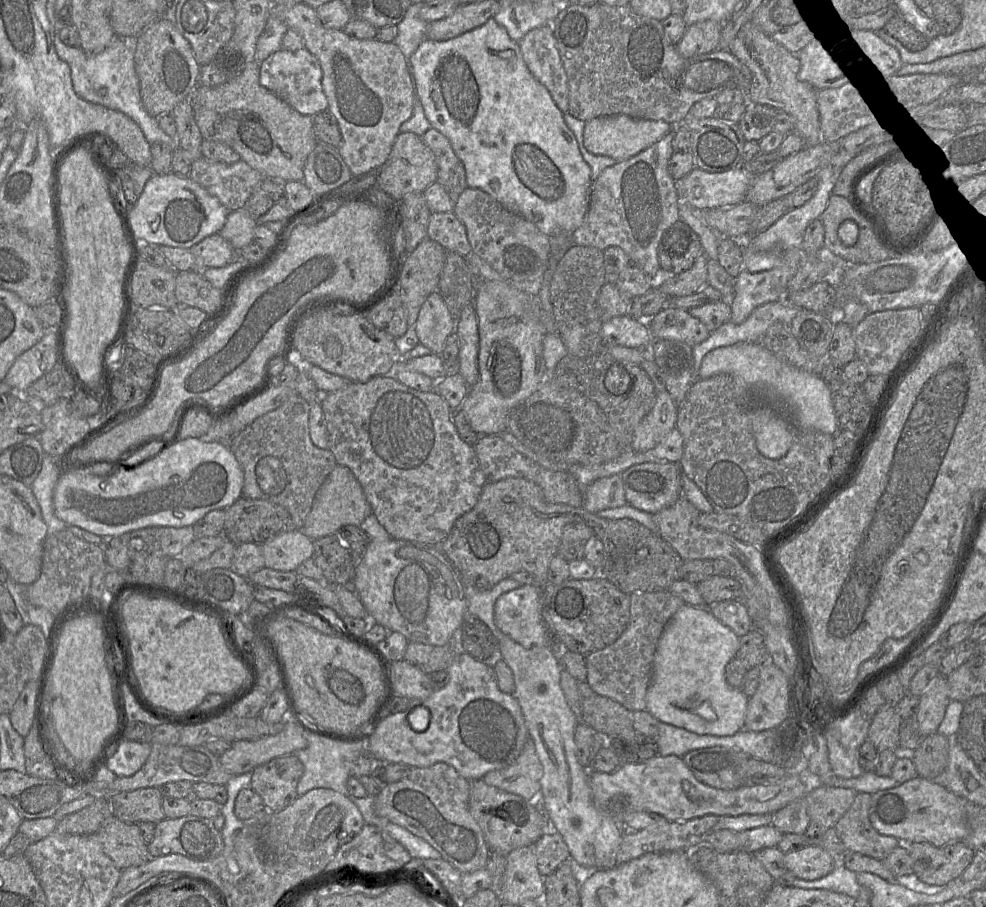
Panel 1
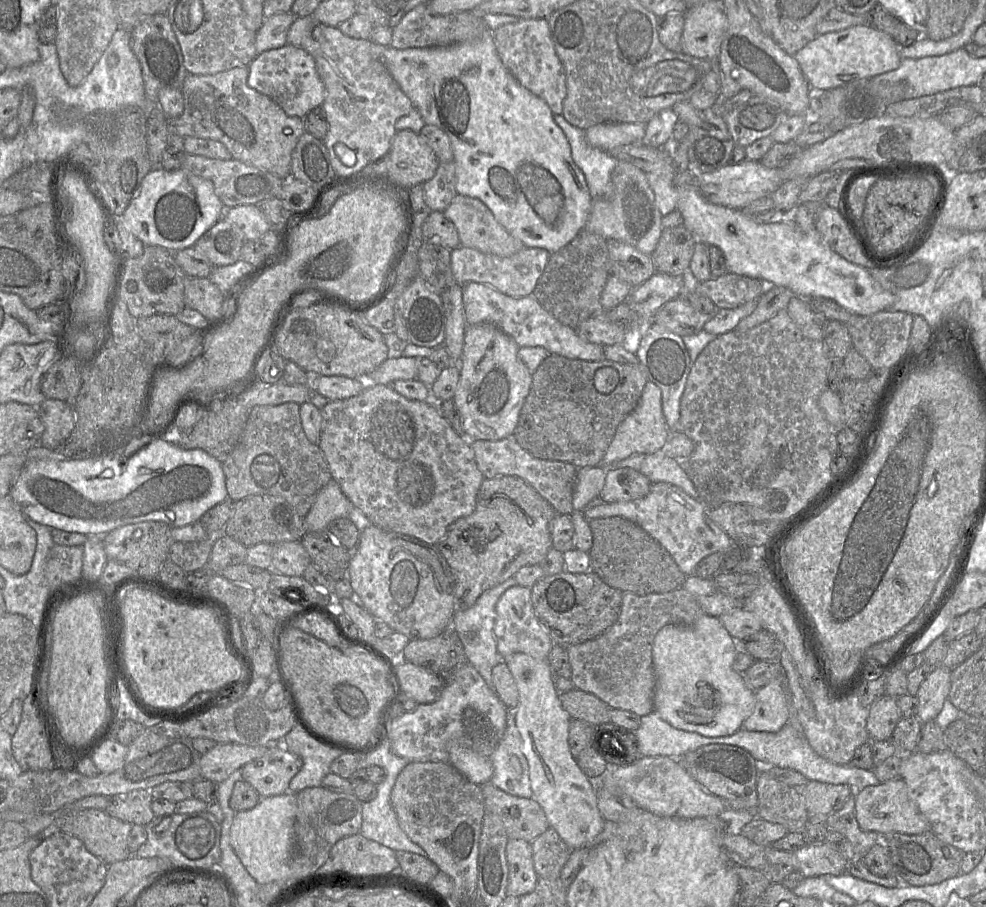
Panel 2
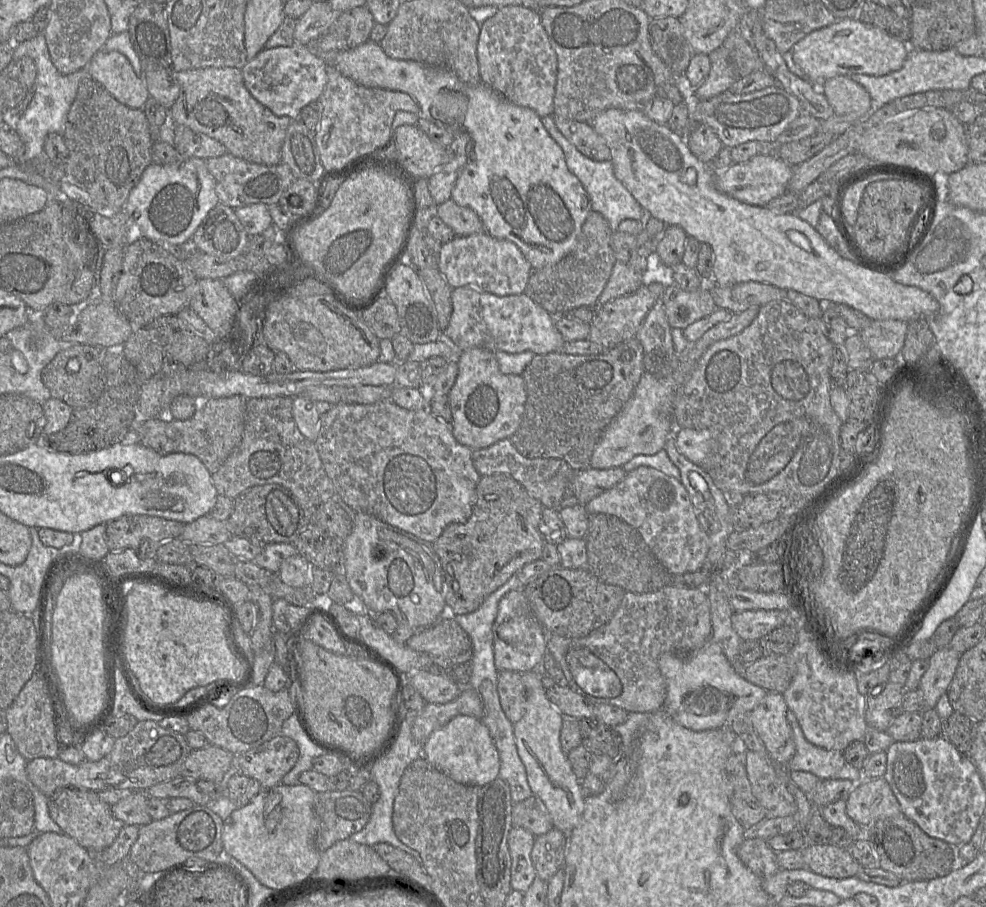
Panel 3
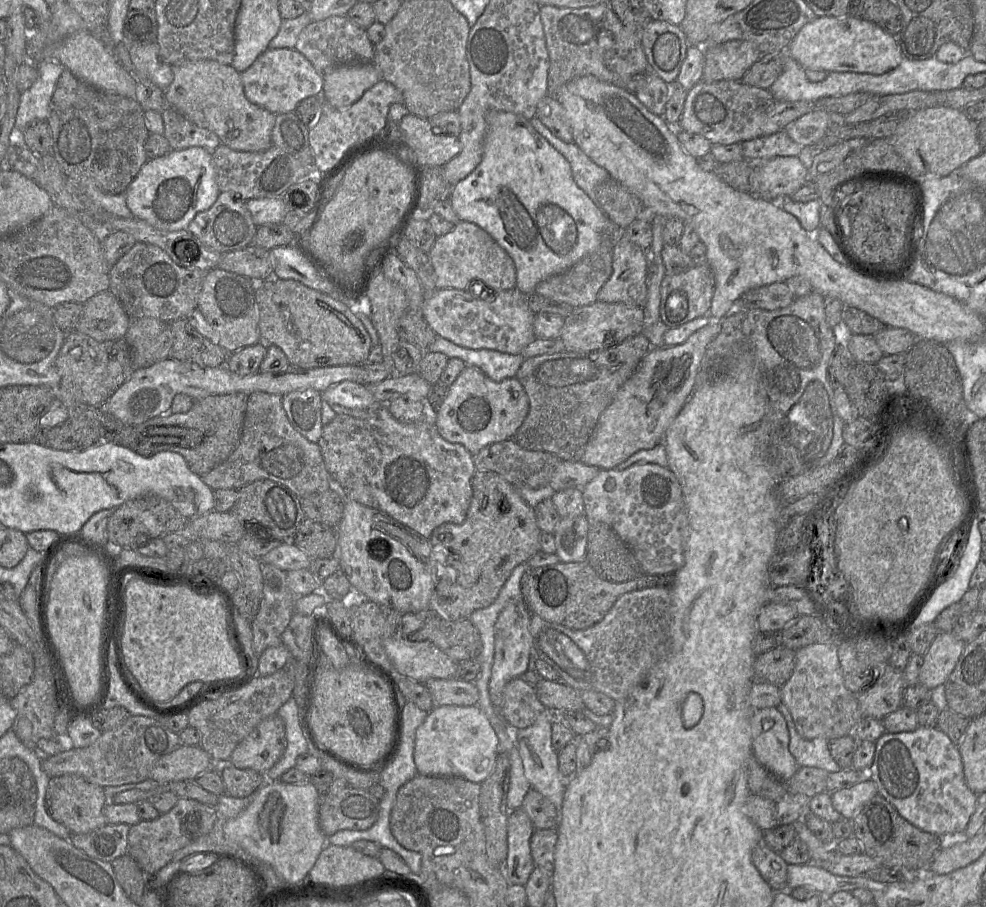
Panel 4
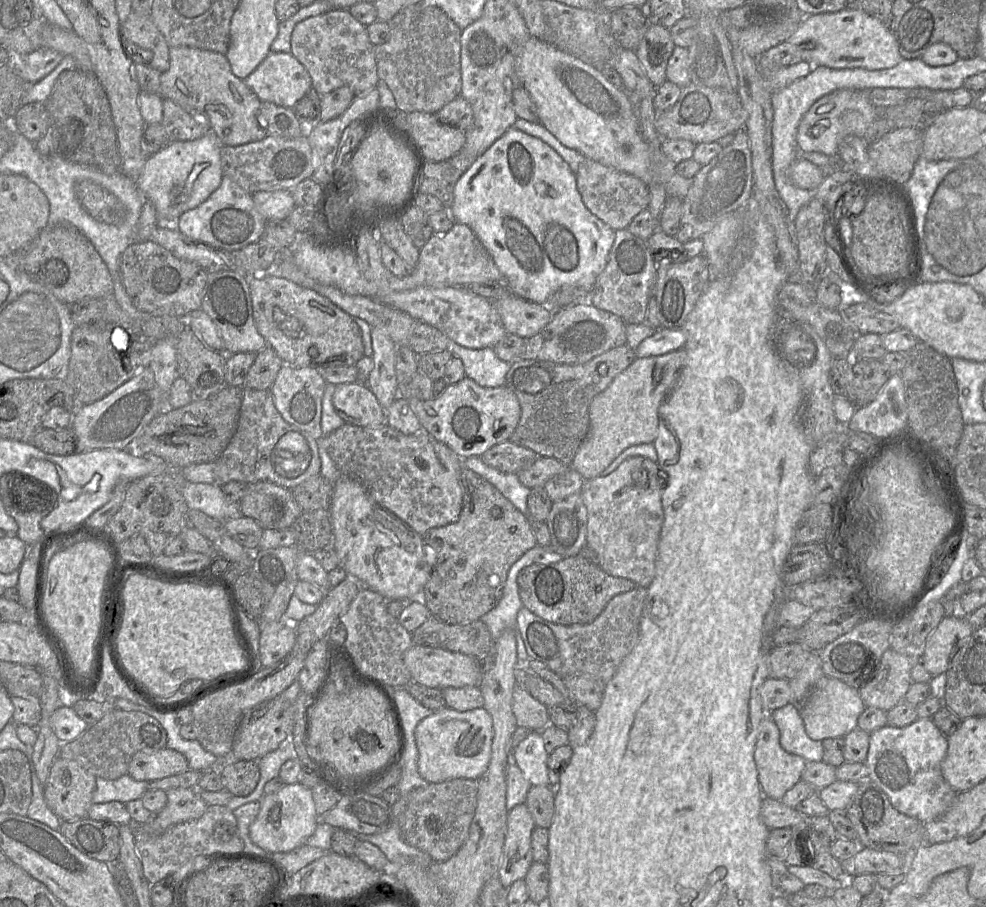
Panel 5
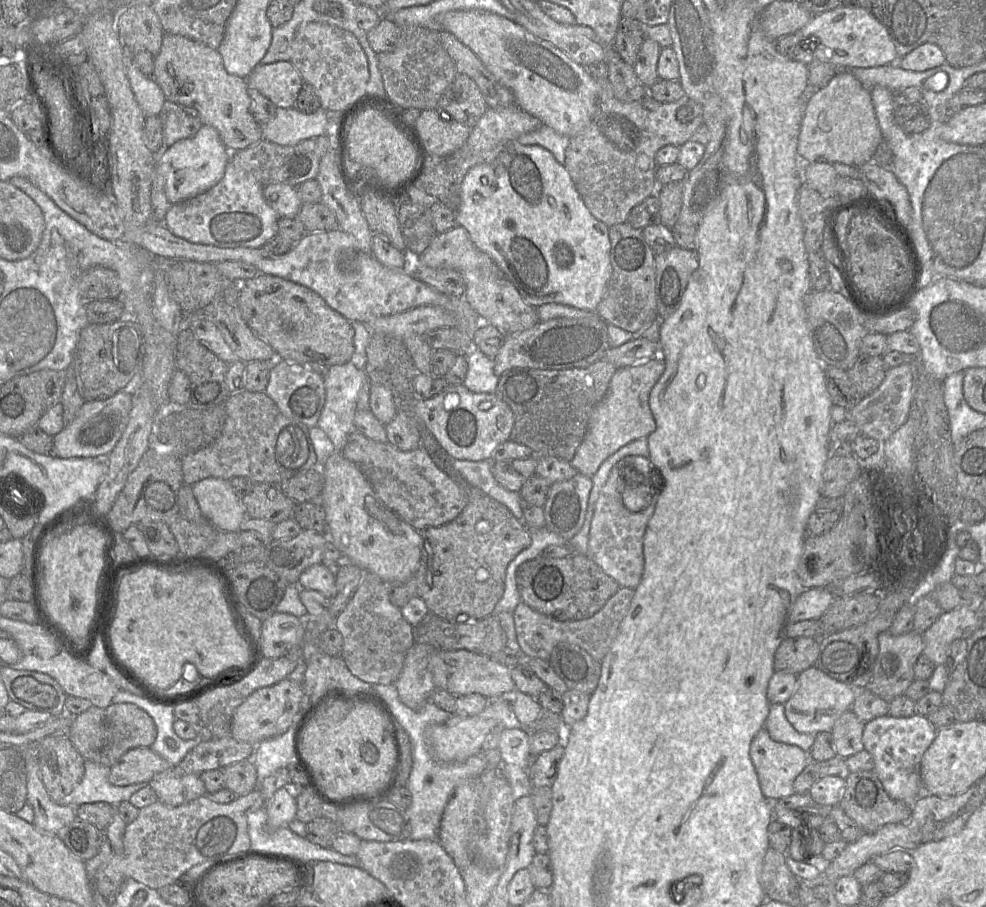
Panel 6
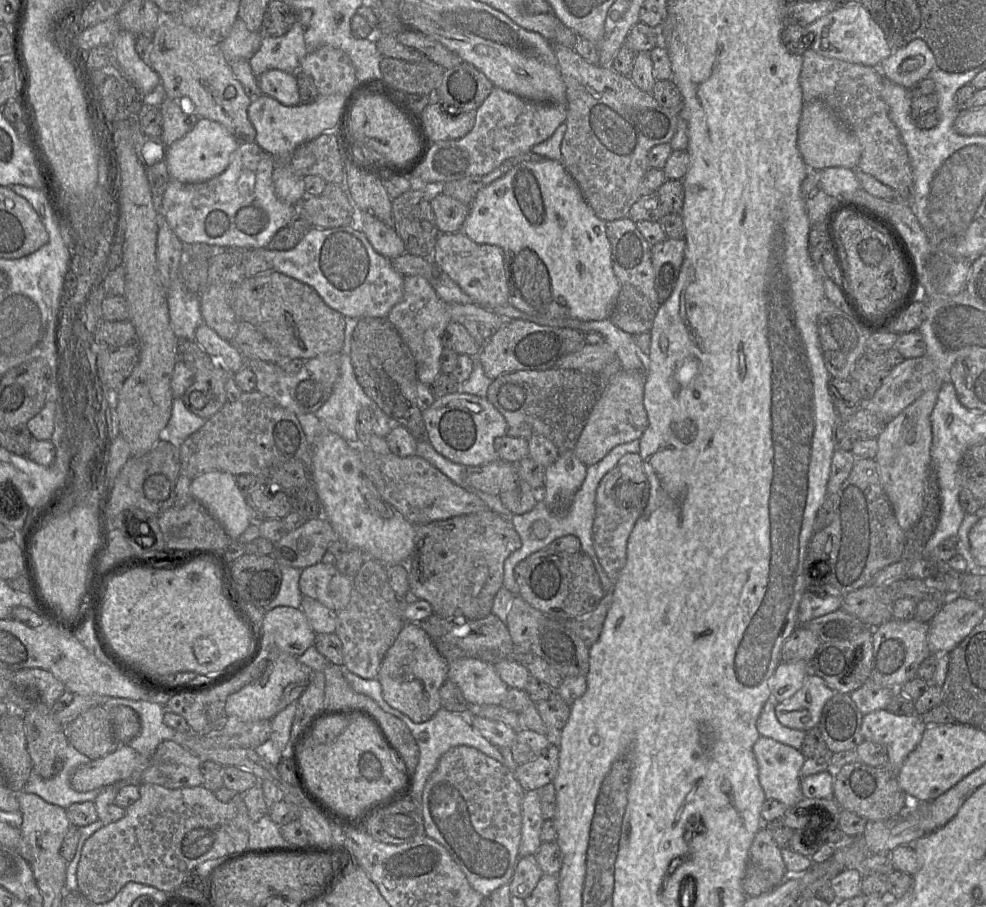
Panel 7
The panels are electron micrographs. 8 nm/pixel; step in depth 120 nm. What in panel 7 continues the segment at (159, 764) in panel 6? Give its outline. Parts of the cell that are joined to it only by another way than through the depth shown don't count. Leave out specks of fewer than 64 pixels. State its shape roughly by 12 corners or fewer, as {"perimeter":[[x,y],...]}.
{"perimeter":[[129,745],[78,766],[70,784],[88,792],[146,768]]}

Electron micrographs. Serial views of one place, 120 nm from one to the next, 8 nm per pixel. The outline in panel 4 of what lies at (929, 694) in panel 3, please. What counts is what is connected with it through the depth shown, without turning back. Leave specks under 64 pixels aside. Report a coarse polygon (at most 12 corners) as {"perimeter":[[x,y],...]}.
{"perimeter":[[939,632],[920,671],[929,690],[945,684],[966,642]]}

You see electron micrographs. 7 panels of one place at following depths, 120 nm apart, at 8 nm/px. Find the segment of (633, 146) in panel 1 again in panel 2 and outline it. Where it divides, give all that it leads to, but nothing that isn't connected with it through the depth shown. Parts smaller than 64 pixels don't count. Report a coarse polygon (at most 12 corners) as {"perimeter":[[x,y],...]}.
{"perimeter":[[601,123],[585,130],[604,151],[640,143],[644,123]]}

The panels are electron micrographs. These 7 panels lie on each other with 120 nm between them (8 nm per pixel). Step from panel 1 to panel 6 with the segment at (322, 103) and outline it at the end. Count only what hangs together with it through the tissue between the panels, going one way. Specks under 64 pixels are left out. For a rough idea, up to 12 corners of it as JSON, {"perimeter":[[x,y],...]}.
{"perimeter":[[291,61],[259,64],[246,79],[276,107],[295,106]]}

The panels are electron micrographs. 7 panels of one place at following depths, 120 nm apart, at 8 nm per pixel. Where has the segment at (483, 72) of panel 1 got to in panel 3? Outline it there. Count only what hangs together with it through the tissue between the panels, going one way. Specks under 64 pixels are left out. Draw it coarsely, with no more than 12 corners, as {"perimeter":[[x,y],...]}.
{"perimeter":[[371,40],[313,53],[470,136],[451,199],[533,270],[592,211],[536,112]]}

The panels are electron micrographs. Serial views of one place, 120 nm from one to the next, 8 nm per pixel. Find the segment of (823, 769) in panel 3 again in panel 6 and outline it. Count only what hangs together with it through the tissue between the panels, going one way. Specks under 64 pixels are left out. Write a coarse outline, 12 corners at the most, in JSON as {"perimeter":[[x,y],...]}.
{"perimeter":[[770,704],[764,728],[775,742],[808,753],[815,735],[799,733],[784,704]]}

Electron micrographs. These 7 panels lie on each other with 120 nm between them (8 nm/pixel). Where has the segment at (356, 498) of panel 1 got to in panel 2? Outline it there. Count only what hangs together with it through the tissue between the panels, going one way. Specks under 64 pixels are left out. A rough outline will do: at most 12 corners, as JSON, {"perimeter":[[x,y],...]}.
{"perimeter":[[331,479],[305,517],[305,531],[326,531],[353,504]]}

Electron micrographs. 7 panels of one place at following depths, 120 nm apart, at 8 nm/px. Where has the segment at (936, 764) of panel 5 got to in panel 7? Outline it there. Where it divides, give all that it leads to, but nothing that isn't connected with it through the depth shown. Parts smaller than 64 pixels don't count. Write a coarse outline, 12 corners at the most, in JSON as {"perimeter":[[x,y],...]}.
{"perimeter":[[863,715],[864,740],[896,773],[927,728],[919,715]]}

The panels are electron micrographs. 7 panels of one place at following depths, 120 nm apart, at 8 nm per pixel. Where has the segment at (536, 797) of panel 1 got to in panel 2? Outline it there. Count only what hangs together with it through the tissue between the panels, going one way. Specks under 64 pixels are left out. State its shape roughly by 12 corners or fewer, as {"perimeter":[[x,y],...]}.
{"perimeter":[[508,710],[504,735],[489,759],[490,783],[532,798],[522,738]]}

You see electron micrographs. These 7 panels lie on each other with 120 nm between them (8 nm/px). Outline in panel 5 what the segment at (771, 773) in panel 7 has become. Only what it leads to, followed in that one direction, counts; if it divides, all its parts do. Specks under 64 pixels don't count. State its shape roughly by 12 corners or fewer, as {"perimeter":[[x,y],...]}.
{"perimeter":[[766,715],[753,757],[762,794],[781,800],[807,763]]}

